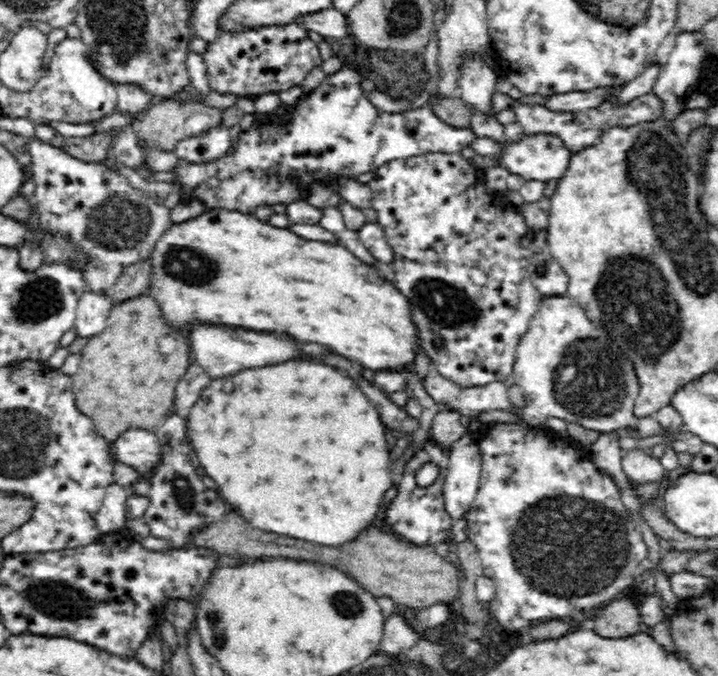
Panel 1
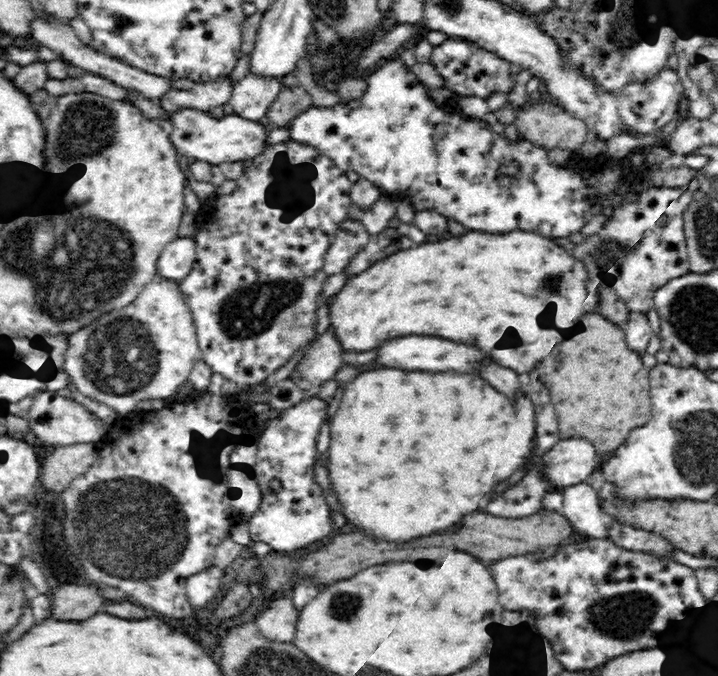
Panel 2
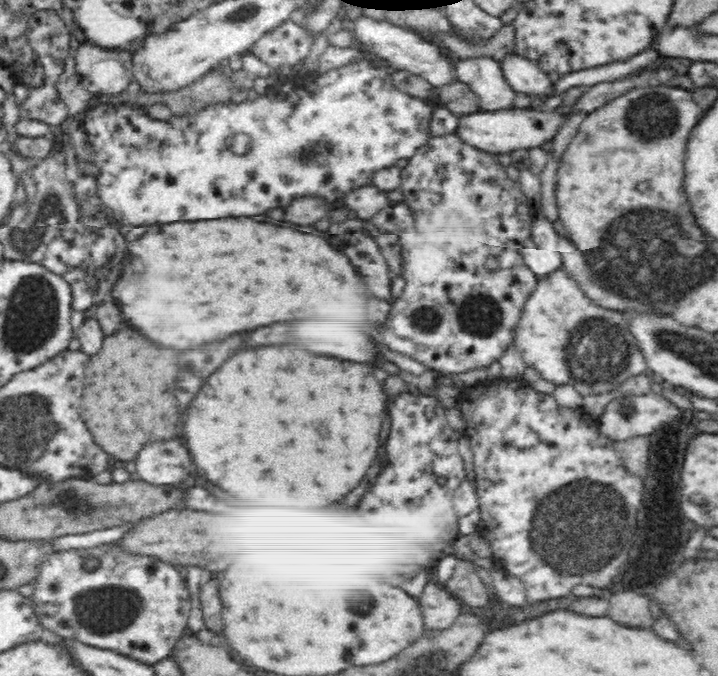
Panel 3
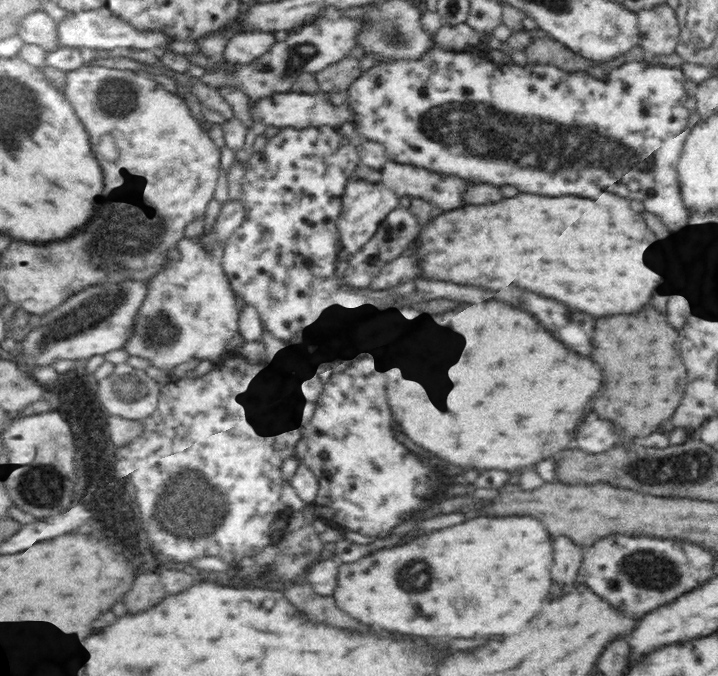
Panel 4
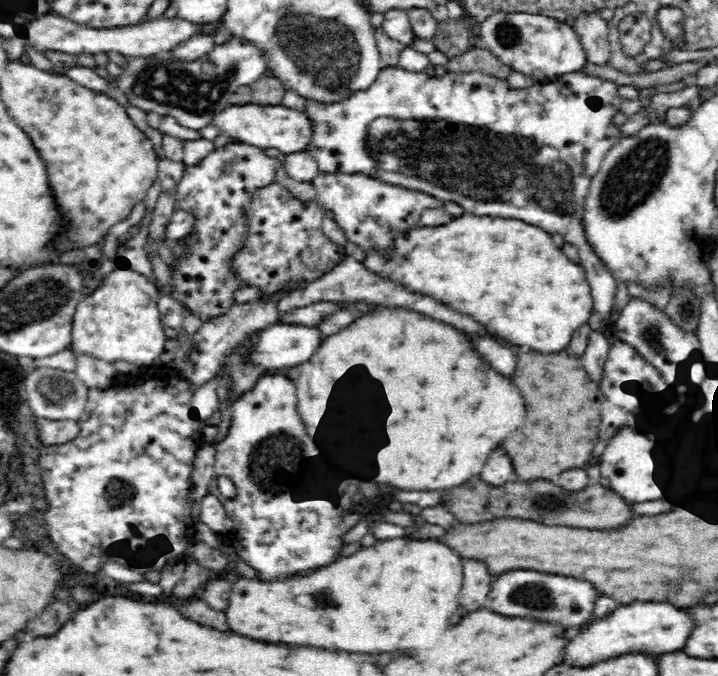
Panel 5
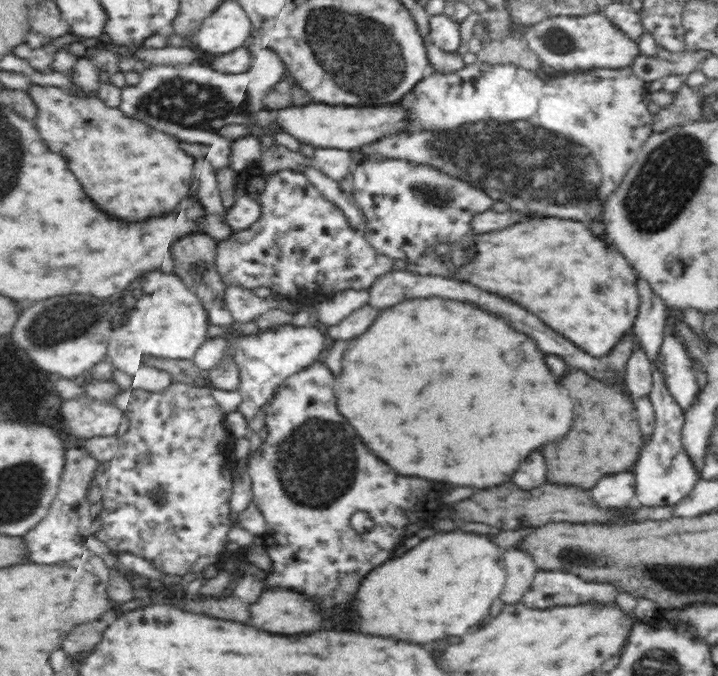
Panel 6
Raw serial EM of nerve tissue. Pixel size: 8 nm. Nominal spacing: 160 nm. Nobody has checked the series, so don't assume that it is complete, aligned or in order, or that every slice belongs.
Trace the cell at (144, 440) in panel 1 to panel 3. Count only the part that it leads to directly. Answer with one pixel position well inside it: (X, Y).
(166, 463)

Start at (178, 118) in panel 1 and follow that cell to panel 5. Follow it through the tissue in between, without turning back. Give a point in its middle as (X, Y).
(480, 61)

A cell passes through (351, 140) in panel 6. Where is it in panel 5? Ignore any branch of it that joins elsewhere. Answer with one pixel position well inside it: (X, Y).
(273, 126)

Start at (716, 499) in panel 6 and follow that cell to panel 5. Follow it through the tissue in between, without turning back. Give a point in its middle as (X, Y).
(654, 191)

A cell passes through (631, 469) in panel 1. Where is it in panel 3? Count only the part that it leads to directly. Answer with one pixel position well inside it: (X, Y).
(627, 416)

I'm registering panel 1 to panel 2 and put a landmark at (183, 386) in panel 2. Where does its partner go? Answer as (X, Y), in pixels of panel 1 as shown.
(525, 400)

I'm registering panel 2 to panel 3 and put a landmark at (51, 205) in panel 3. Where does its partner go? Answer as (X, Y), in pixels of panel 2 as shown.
(705, 216)

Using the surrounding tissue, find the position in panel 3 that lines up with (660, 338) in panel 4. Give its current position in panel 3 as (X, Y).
(104, 376)

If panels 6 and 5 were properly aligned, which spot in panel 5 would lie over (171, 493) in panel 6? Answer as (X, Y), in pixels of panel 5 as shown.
(134, 494)

